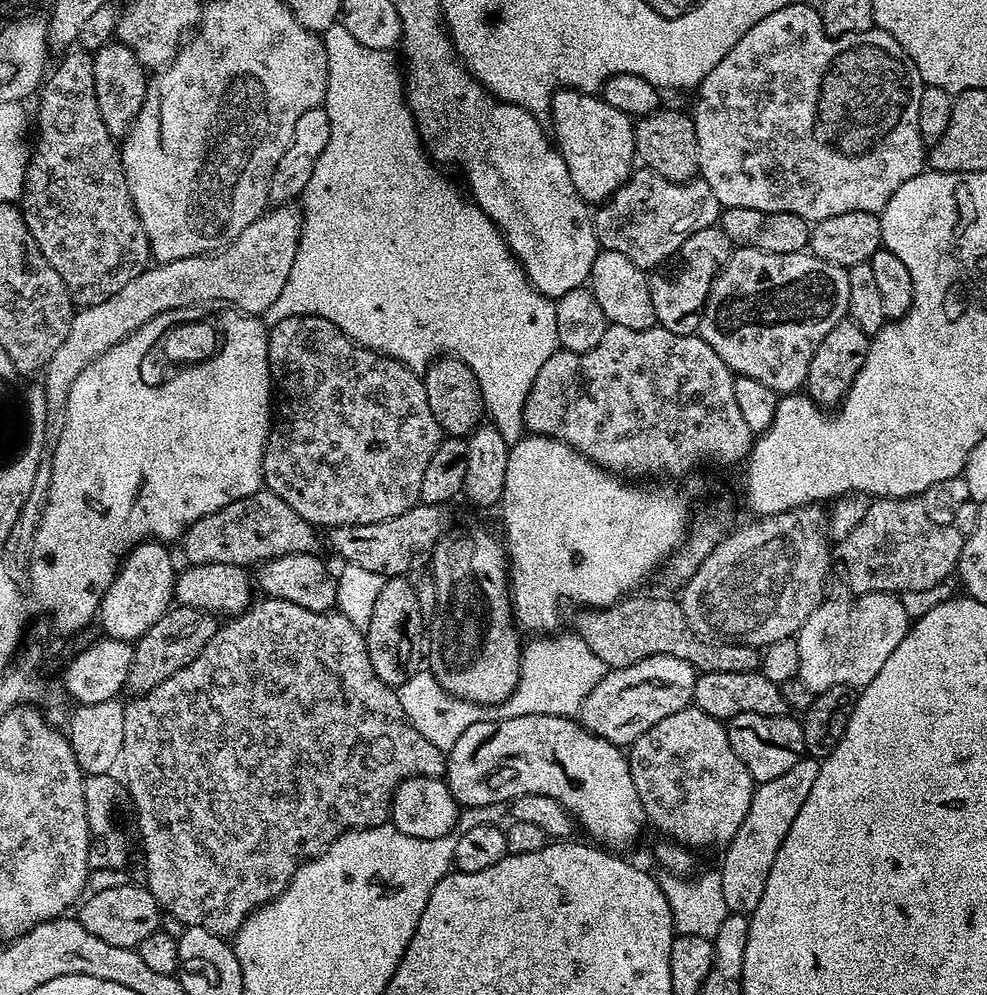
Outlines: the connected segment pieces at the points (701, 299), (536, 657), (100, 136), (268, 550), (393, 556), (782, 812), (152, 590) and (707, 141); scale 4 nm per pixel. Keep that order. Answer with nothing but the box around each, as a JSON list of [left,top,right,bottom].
[[650,226,734,333],[468,632,608,722],[22,50,150,308],[182,490,317,569],[327,503,452,577],[718,758,820,916],[98,538,178,642],[695,2,926,222]]

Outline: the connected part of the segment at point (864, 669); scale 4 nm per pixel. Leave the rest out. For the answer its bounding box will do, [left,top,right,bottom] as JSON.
[794,592,910,693]

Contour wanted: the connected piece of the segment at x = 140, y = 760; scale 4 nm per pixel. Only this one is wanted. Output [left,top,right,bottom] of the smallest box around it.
[119,598,448,938]

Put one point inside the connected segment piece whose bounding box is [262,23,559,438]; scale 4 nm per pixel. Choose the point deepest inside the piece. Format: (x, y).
(390, 251)

